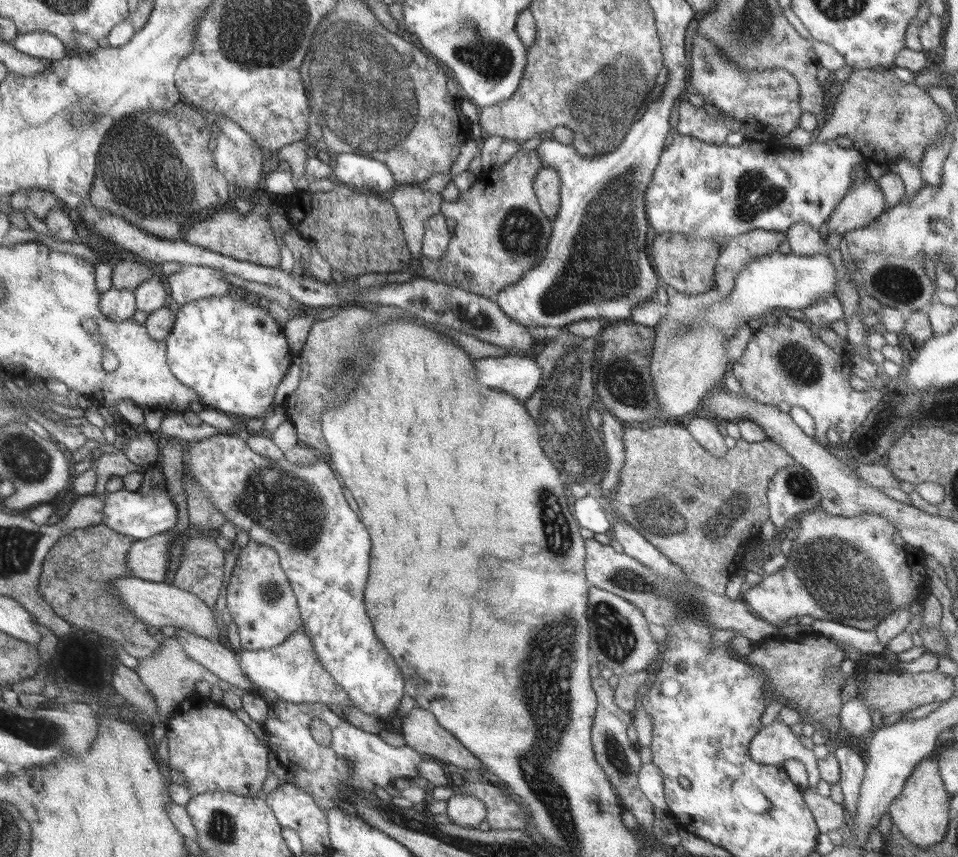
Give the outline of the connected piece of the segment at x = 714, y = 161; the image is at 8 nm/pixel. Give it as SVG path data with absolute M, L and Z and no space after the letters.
M671 134L672 144L662 150L660 162L646 192L648 223L652 223L652 235L680 233L688 236L712 239L724 248L731 238L751 230L762 229L786 232L796 222L806 222L824 232L828 217L857 180L856 172L866 156L856 147L843 148L834 140L814 142L792 149L776 140L756 141L745 138L740 146L708 144L696 137Z

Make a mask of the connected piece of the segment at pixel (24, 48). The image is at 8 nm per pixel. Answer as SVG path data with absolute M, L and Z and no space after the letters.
M48 31L18 33L12 42L20 52L39 59L60 60L68 57L67 46L56 35Z

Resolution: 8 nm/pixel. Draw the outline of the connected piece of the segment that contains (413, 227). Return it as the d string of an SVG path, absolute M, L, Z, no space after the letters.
M399 183L385 197L397 212L411 260L417 260L422 256L426 221L441 212L441 193L422 189L420 184Z

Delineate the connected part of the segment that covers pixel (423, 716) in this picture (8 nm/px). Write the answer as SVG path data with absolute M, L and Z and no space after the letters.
M414 706L408 715L402 718L401 734L404 737L406 745L416 749L416 752L422 753L422 756L426 756L426 758L439 760L444 765L454 764L454 766L457 766L460 770L470 769L481 775L487 775L484 766L482 766L482 762L480 762L480 760L478 760L478 758L476 758L476 756L474 756L474 754L472 754L451 732L442 728L442 725L436 720L434 713L428 711L428 709Z

